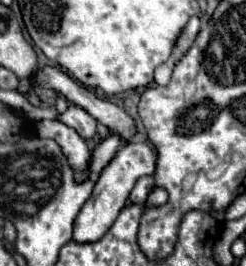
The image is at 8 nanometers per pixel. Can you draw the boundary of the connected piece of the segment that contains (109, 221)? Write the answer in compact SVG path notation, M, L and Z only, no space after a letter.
M133 141L123 145L117 155L109 161L109 165L101 171L91 197L85 201L85 205L81 207L75 225L73 225L73 241L77 243L95 243L99 241L109 227L113 225L113 221L117 219L119 211L125 207L125 201L129 199L129 193L135 185L135 181L143 175L153 175L155 171L155 153L151 151L149 143L145 141Z

